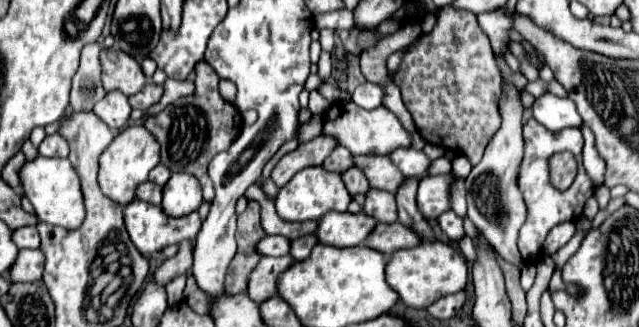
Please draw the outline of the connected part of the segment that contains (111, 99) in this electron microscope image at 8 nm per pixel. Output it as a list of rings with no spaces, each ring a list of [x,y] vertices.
[[[108,92],[96,106],[94,106],[94,114],[104,120],[108,124],[108,128],[112,130],[120,130],[126,126],[128,116],[130,116],[130,104],[128,98],[122,92]]]

